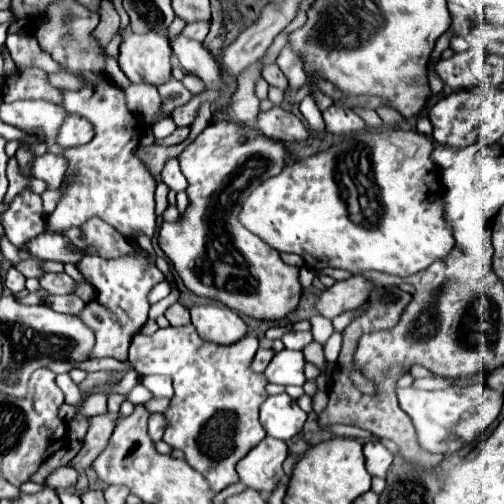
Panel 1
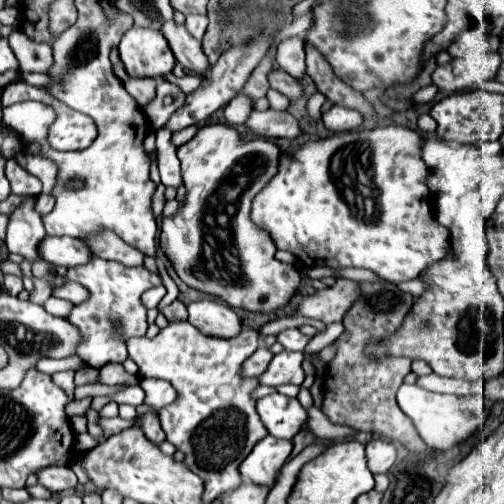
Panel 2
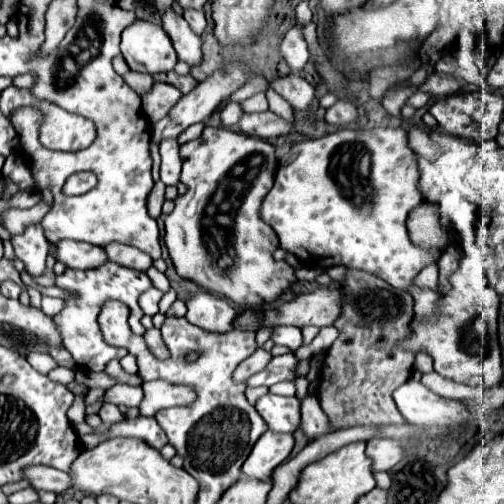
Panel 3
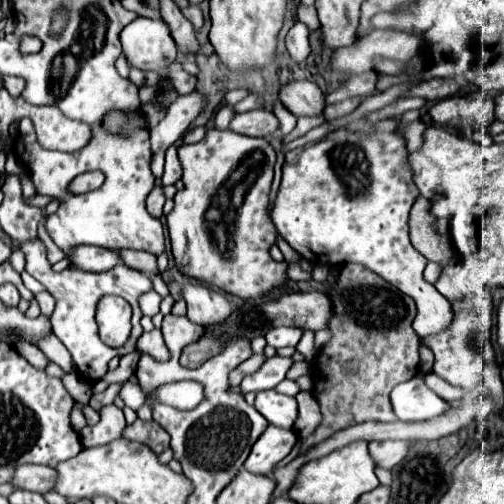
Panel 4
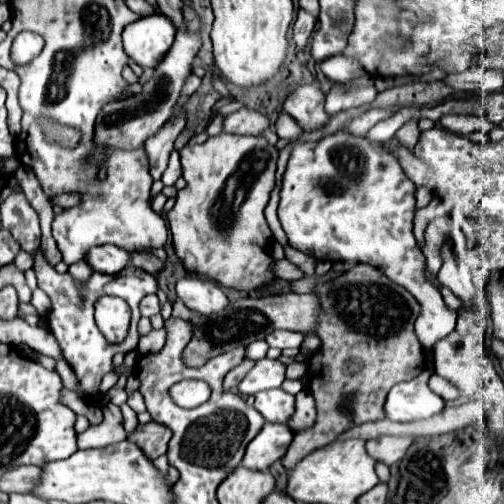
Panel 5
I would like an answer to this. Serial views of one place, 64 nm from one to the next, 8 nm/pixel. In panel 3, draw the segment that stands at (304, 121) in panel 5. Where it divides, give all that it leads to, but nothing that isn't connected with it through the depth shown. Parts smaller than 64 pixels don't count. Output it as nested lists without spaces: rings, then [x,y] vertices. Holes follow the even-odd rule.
[[[290,74],[286,78],[276,78],[272,82],[272,88],[296,110],[296,112],[306,112],[310,104],[316,100],[316,90],[310,82],[306,82],[302,76]]]

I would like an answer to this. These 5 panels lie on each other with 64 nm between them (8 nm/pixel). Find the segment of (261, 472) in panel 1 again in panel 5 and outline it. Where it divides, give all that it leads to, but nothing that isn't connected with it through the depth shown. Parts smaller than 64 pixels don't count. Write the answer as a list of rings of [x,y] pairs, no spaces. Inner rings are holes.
[[[264,422],[264,428],[250,440],[242,466],[254,470],[268,470],[276,460],[280,460],[292,442],[294,432],[286,424],[272,424]],[[284,446],[284,448],[282,448]]]

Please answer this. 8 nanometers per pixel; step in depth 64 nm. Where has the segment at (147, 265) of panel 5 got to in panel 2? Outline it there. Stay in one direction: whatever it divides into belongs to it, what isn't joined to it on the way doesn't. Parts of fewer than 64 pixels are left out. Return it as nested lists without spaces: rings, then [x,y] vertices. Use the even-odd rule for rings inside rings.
[[[104,232],[102,236],[94,236],[86,240],[86,244],[92,248],[92,252],[98,258],[104,260],[116,260],[126,266],[142,266],[144,264],[144,254],[132,246],[128,246],[124,240],[120,240],[112,232]]]

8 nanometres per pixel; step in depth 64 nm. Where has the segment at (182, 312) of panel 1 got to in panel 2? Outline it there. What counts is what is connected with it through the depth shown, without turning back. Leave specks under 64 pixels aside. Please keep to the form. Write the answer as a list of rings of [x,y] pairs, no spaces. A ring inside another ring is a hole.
[[[176,300],[176,302],[172,302],[168,308],[164,308],[164,316],[169,322],[187,320],[187,307],[184,306],[180,300]]]

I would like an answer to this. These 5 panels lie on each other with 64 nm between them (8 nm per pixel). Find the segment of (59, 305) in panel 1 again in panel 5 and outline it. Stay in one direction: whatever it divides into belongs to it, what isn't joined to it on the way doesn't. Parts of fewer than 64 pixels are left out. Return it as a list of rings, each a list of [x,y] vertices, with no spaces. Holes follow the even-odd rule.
[[[40,288],[34,290],[34,294],[32,294],[32,304],[34,304],[34,308],[40,312],[42,318],[44,318],[46,312],[50,310],[50,298],[48,298]]]

